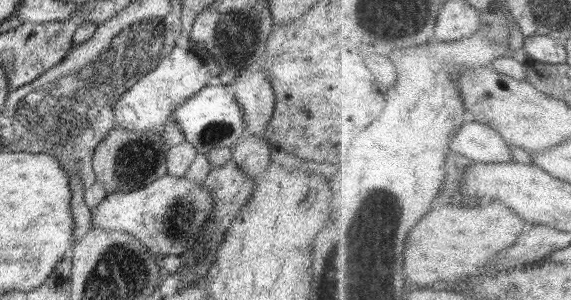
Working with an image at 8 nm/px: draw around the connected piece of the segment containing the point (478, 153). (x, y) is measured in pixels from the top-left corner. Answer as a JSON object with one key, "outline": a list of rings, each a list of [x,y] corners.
{"outline":[[[477,119],[466,121],[454,134],[453,152],[462,152],[470,160],[484,163],[516,162],[512,145],[490,124]]]}

